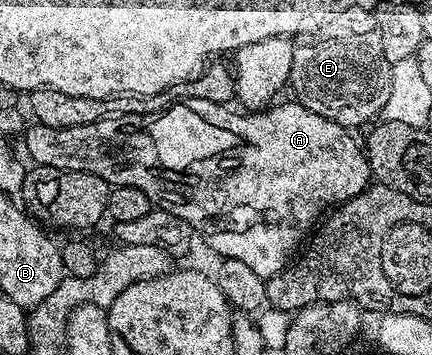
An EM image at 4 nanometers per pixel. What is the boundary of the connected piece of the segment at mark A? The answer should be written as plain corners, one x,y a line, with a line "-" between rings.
189,99
188,103
178,103
182,105
171,104
157,115
147,112
122,113
119,117
107,115
101,117
96,123
84,123
84,127
57,129
34,123
25,130
24,139
26,139
27,151
34,156
32,159
34,165
67,169
73,173
91,173
104,179
112,187
120,185
136,187
136,191
144,191
144,195
148,195
151,206
172,212
186,220
191,225
193,232
199,238
202,236
219,253
217,255
219,258
240,259
247,267
252,267
252,271
256,271
256,275
268,278
276,276
279,271
291,264
292,258
299,252
300,246
303,244
302,236
306,232
309,234
315,228
316,222
327,210
341,205
350,197
360,195
372,181
370,164
366,161
365,152
360,148
359,142
358,145
354,142
354,137
350,134
353,132
347,126
332,123
328,119
324,119
324,115
316,115
316,111
308,111
308,107
298,104
297,100
289,100
283,105
271,104
261,111
233,113
229,104
217,105
208,99

